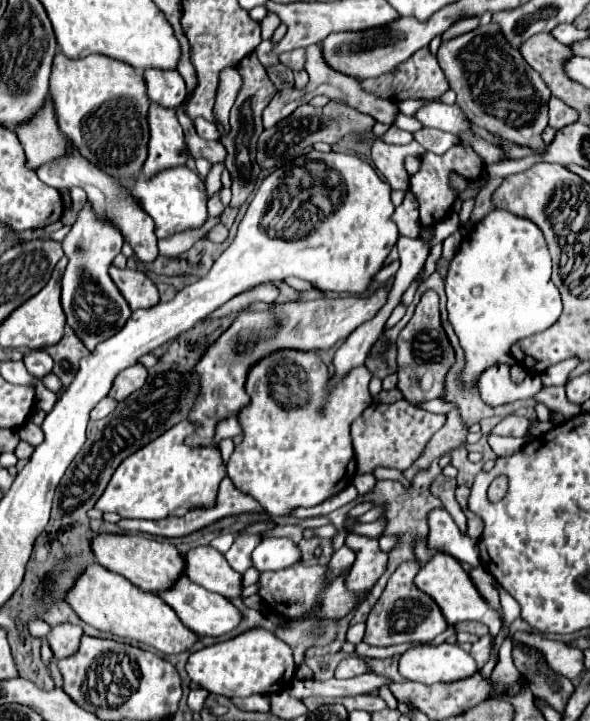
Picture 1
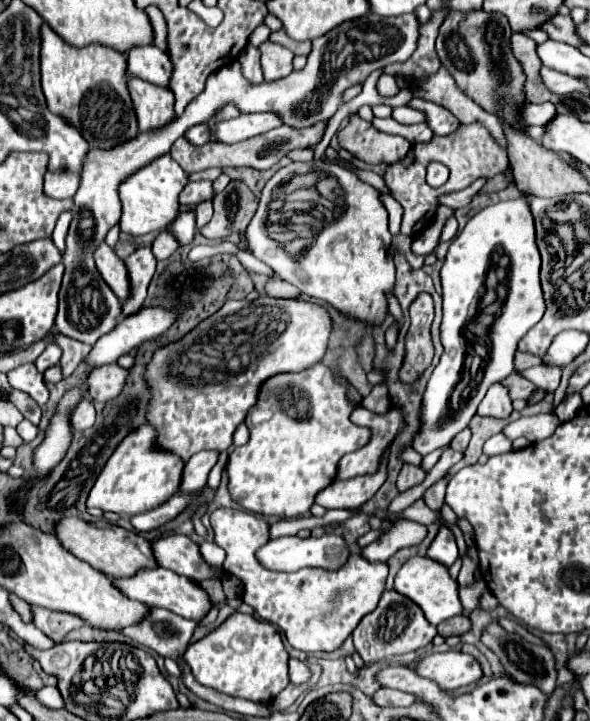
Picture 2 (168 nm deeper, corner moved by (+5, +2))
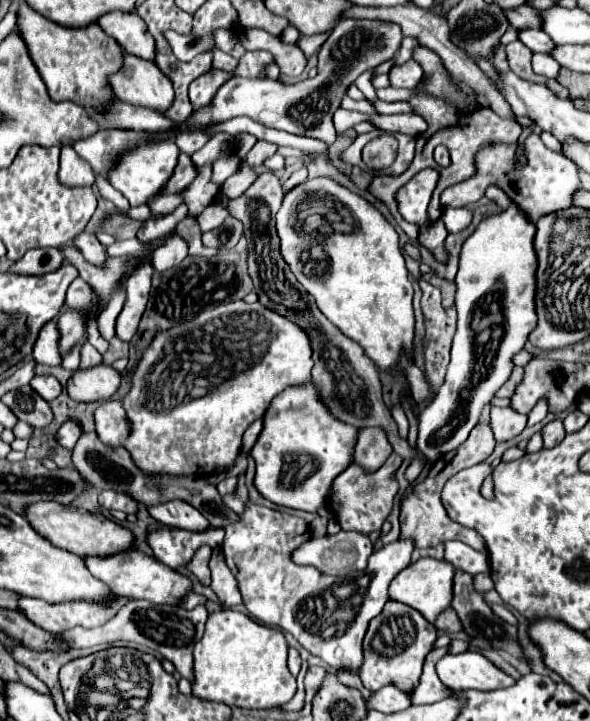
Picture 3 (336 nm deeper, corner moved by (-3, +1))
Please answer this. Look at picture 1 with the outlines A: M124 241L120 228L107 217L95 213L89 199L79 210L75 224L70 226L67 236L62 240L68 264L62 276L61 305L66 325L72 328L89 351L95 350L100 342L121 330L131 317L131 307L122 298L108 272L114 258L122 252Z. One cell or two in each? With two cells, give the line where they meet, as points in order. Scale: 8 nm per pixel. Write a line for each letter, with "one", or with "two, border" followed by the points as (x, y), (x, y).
A: one

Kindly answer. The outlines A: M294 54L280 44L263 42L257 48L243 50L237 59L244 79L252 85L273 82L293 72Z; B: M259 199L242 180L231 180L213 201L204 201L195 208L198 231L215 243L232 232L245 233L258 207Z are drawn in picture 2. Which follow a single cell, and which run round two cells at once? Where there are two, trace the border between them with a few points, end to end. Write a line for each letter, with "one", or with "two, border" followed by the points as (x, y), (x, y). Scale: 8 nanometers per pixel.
A: two, border (258, 48), (260, 51), (260, 70), (264, 80)
B: two, border (213, 201), (211, 218), (198, 230)

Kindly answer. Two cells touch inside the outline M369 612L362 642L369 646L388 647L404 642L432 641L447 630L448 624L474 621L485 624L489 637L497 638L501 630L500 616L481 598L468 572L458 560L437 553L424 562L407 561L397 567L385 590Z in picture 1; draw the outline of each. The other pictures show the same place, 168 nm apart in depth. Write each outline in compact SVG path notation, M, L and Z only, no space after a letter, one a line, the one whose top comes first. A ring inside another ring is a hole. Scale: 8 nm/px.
M437 553L429 561L420 564L420 568L414 579L421 593L427 594L437 603L441 609L447 624L458 624L463 621L474 621L485 624L489 630L489 637L497 638L501 630L500 616L496 610L492 610L489 604L481 598L481 594L475 588L468 572L458 563L458 560L448 554Z
M407 561L399 565L393 572L381 598L369 612L362 642L375 647L395 646L404 642L425 644L447 630L448 624L441 609L438 609L437 603L427 594L421 593L417 586L414 586L414 579L419 568L418 561Z

